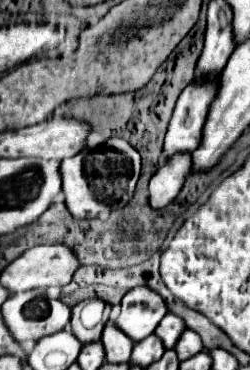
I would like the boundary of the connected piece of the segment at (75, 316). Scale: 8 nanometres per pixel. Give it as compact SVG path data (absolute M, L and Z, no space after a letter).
M79 303L79 305L73 307L73 313L71 313L71 333L73 333L81 343L95 343L95 341L99 341L101 331L103 331L105 323L109 321L111 305L105 305L105 311L103 311L105 315L103 315L103 319L101 319L97 325L93 325L93 327L85 327L85 325L81 323L81 309L83 309L83 305L85 305L85 303Z

